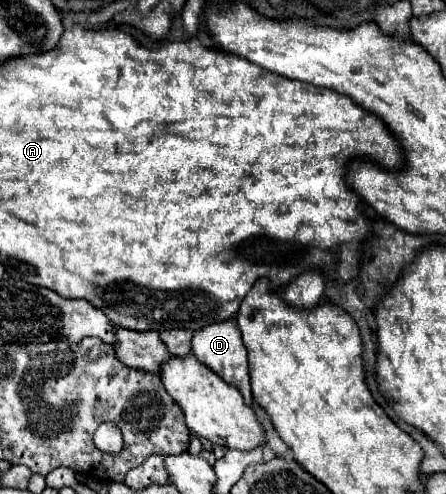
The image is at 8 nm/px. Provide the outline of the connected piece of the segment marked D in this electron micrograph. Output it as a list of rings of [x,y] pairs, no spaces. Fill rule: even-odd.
[[[222,321],[222,323],[212,323],[200,331],[194,333],[192,339],[192,353],[198,357],[198,361],[206,367],[210,367],[216,375],[220,375],[226,383],[238,387],[244,395],[246,403],[252,403],[252,391],[250,391],[250,373],[248,373],[248,359],[246,359],[246,347],[240,337],[240,329],[236,321]]]

